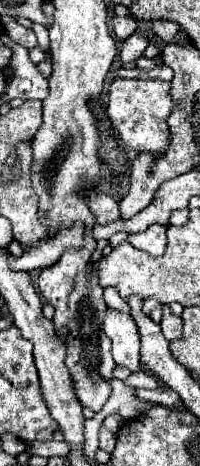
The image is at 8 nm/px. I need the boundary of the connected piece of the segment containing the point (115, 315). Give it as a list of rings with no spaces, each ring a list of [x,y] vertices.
[[[108,310],[106,312],[106,318],[104,318],[104,332],[112,340],[112,356],[114,356],[114,362],[118,366],[126,366],[132,372],[138,372],[140,370],[140,334],[138,334],[138,326],[132,320],[132,316],[130,314]]]

